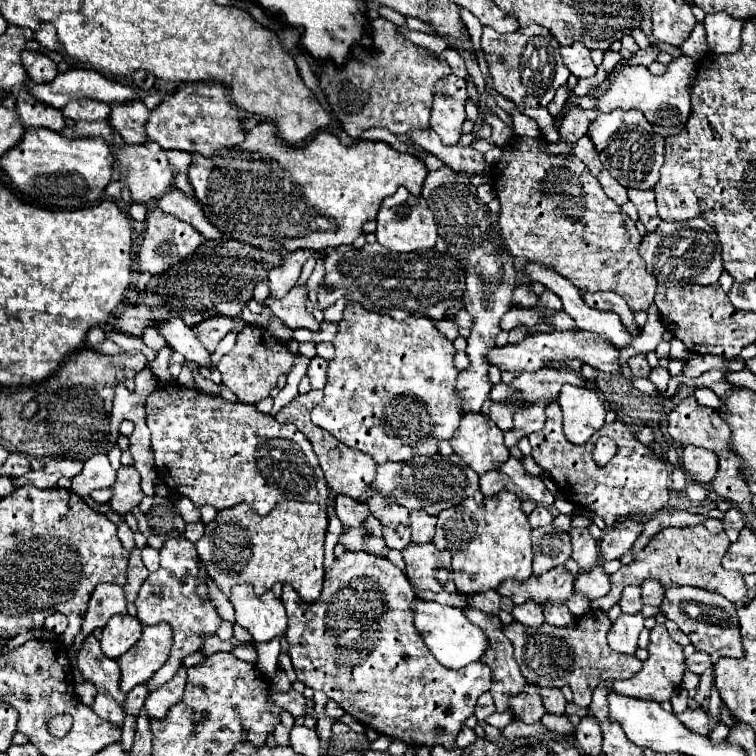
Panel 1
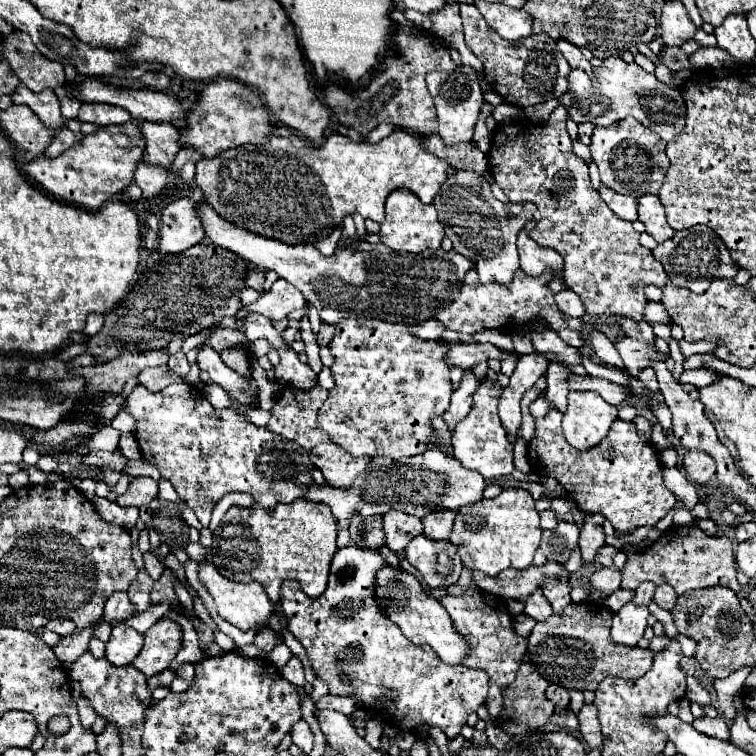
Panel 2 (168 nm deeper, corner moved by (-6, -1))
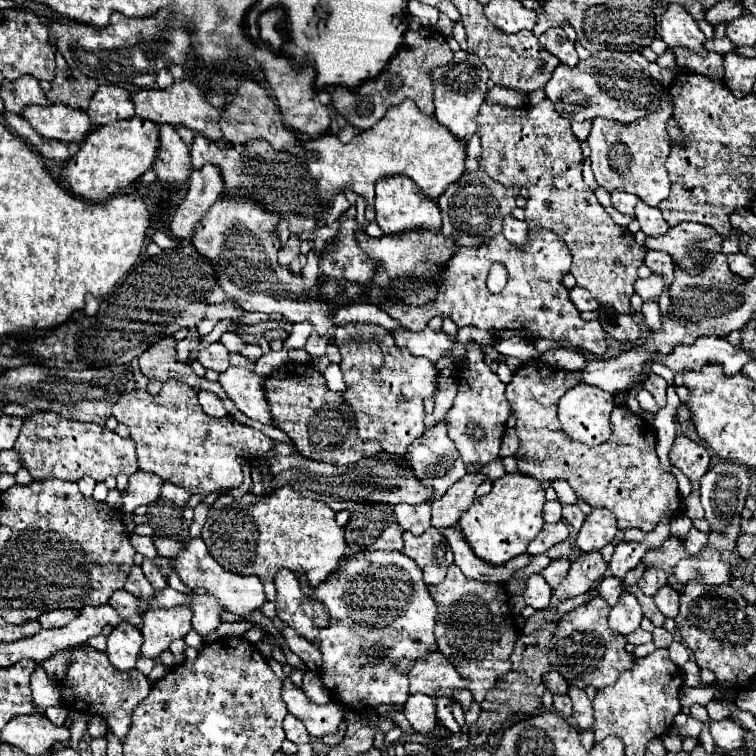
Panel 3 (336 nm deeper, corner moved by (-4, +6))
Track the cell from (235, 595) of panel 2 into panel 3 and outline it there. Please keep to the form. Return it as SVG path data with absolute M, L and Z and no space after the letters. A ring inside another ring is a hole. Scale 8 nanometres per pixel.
M195 538L185 546L185 550L175 558L175 566L187 588L213 594L223 610L233 612L237 616L245 616L245 614L261 608L265 602L265 592L263 592L261 580L257 576L239 576L239 574L233 574L233 572L227 572L225 568L221 568L213 560L213 556L209 554L209 550L201 538Z

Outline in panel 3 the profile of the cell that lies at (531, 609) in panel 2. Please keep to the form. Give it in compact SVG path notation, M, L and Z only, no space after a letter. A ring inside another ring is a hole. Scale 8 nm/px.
M533 574L533 576L529 576L527 588L525 588L525 592L523 592L523 598L525 598L525 602L527 602L531 608L543 610L543 608L547 608L549 602L551 602L551 588L549 588L549 584L547 584L541 576Z

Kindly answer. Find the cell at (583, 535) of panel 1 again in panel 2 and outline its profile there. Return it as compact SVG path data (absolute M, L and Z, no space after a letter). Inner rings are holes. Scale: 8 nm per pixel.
M593 513L585 515L585 523L581 527L581 537L579 537L579 547L585 563L591 563L595 559L595 553L599 547L605 545L605 533L603 533L603 515Z

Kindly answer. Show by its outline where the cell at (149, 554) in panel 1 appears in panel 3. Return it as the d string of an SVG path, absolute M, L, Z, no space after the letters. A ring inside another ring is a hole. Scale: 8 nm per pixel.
M143 560L141 568L143 568L143 574L147 576L147 580L151 582L151 586L153 586L155 590L163 590L163 588L167 586L167 580L163 578L161 568L159 568L159 566L155 566L155 562L153 562L153 560Z

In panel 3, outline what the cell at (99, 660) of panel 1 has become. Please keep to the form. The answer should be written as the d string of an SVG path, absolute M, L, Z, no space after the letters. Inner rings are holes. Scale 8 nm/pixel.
M87 644L73 648L71 664L67 668L65 678L61 680L63 703L68 709L85 715L104 716L109 722L109 730L119 738L125 740L125 732L129 732L129 724L133 718L133 708L149 694L149 680L137 668L129 672L121 672L113 668L107 660L105 652L99 652Z

